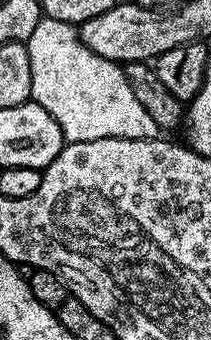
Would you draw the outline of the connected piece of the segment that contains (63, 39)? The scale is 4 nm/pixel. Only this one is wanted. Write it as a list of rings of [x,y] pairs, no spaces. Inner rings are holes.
[[[41,17],[25,48],[30,54],[31,101],[54,117],[65,141],[76,143],[106,137],[142,141],[161,135],[161,128],[130,89],[123,67],[94,54],[81,42],[75,25]]]

